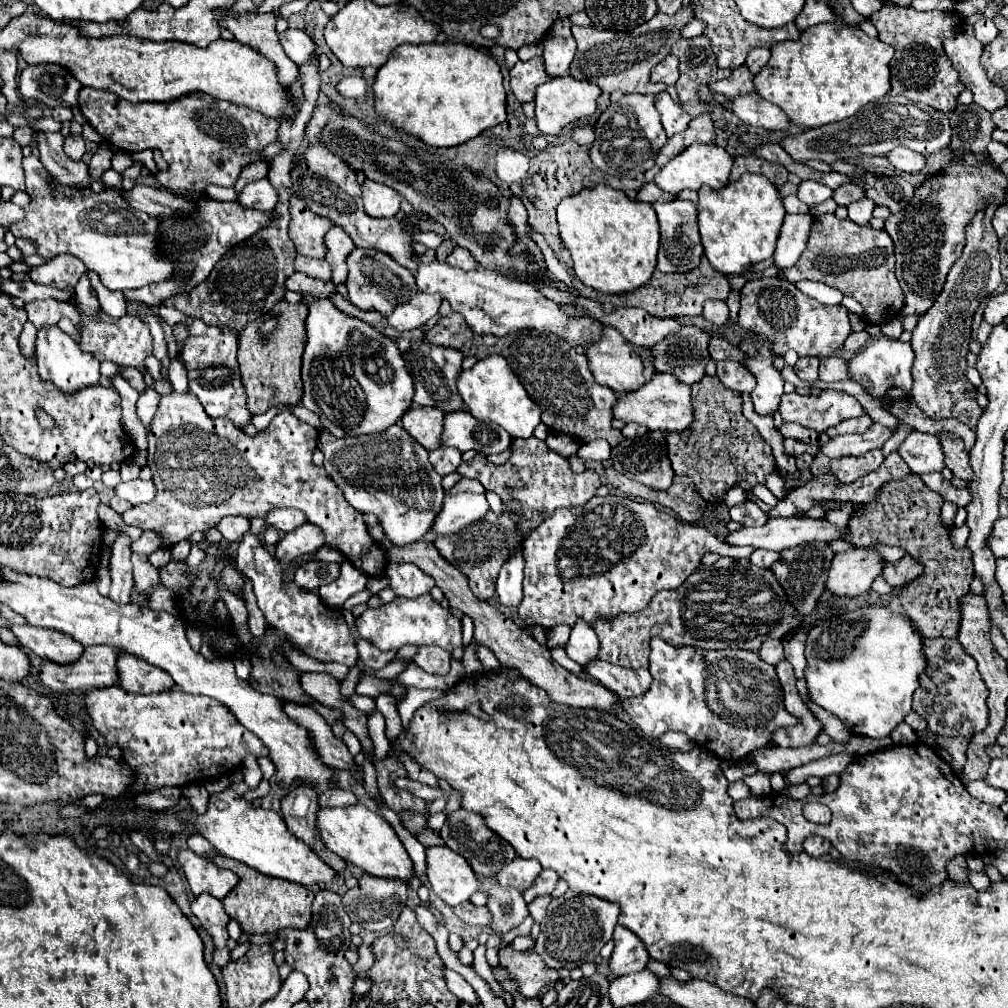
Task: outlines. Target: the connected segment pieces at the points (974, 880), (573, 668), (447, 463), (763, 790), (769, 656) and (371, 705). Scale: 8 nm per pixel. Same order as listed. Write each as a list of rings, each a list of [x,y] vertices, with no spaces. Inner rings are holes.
[[[969,871],[969,883],[979,889],[979,891],[985,891],[989,887],[989,877],[985,873],[977,873],[977,871]]]
[[[555,647],[550,650],[552,659],[559,665],[565,667],[568,671],[572,673],[581,673],[585,672],[586,666],[581,666],[575,661],[567,657],[565,649],[562,647]]]
[[[439,447],[439,449],[435,449],[435,451],[429,453],[429,461],[431,461],[433,469],[435,469],[441,477],[445,477],[445,475],[457,471],[457,467],[461,465],[463,459],[461,459],[461,453],[459,453],[457,449]]]
[[[755,773],[751,777],[743,779],[755,797],[767,797],[771,793],[771,783],[769,783],[769,773]]]
[[[769,639],[761,645],[761,649],[757,651],[759,657],[769,663],[769,665],[777,665],[779,661],[783,661],[783,645],[779,639]]]
[[[353,695],[353,697],[351,697],[351,703],[353,703],[357,709],[365,711],[365,713],[373,713],[373,711],[375,711],[375,701],[373,701],[371,697],[367,697],[367,695]]]

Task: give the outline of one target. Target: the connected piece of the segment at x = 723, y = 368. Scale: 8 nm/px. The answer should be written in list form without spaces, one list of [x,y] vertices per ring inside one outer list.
[[[717,361],[717,377],[727,389],[737,393],[751,393],[755,387],[755,377],[737,361]]]

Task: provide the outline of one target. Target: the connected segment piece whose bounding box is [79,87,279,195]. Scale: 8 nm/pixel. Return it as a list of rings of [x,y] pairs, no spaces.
[[[83,87],[79,91],[79,109],[85,115],[85,119],[95,127],[95,131],[113,147],[127,151],[127,153],[139,153],[145,149],[159,149],[163,159],[167,161],[169,171],[157,171],[157,183],[171,191],[185,191],[185,193],[197,193],[201,195],[207,185],[223,185],[233,187],[241,169],[247,167],[247,163],[255,161],[271,161],[261,151],[277,141],[277,129],[279,121],[263,117],[247,107],[239,107],[227,101],[217,101],[205,93],[191,93],[187,97],[175,99],[171,103],[131,103],[123,101],[117,95],[109,91],[97,91],[91,87]]]

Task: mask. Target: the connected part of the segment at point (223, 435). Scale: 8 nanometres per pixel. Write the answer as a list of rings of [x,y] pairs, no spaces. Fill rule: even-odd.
[[[171,391],[167,395],[161,395],[161,403],[153,417],[147,439],[149,439],[149,467],[153,471],[157,497],[147,505],[131,507],[121,515],[121,519],[125,521],[125,525],[155,531],[163,541],[161,545],[163,549],[183,539],[189,539],[193,531],[207,531],[211,527],[217,527],[217,523],[227,515],[265,519],[267,513],[275,507],[295,507],[301,509],[307,515],[307,519],[323,531],[325,545],[343,551],[343,555],[349,557],[349,561],[357,569],[365,571],[367,575],[385,573],[387,567],[385,551],[375,547],[375,541],[367,531],[363,515],[357,513],[351,505],[347,505],[341,489],[331,481],[331,477],[327,477],[327,471],[323,467],[313,465],[311,461],[311,455],[319,443],[319,433],[311,425],[299,421],[291,411],[283,409],[265,431],[261,431],[257,437],[249,437],[229,419],[207,417],[203,405],[199,405],[199,399],[191,391],[187,393]]]

